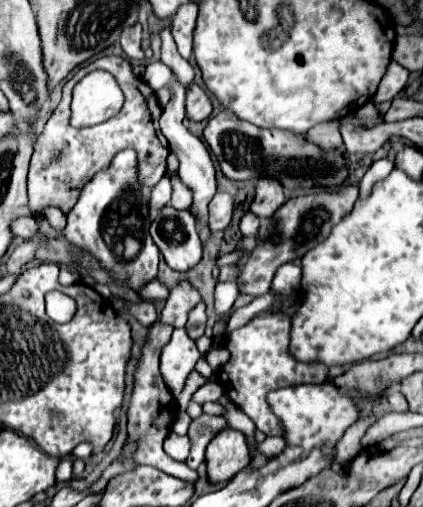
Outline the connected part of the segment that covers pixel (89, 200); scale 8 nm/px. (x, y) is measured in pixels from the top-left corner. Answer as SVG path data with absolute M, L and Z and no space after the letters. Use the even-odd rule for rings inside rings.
M122 150L112 158L106 170L94 174L94 178L82 188L78 202L68 212L68 222L64 236L74 246L80 246L92 252L100 264L108 270L114 270L116 278L130 286L132 290L156 278L160 250L150 238L150 214L148 214L150 188L138 184L138 158L134 150ZM132 236L140 242L140 252L132 258L124 258L124 238Z

